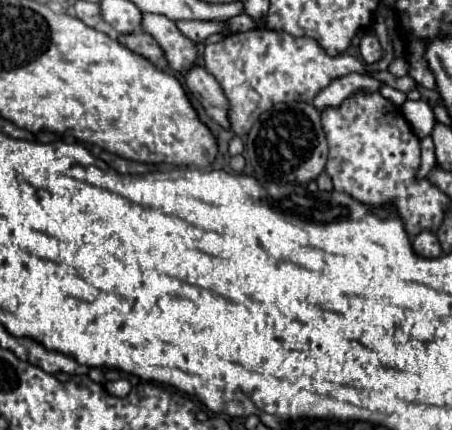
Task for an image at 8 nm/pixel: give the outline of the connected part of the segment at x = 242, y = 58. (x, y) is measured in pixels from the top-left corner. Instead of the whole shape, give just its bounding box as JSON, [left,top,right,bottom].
[204,29,416,137]

